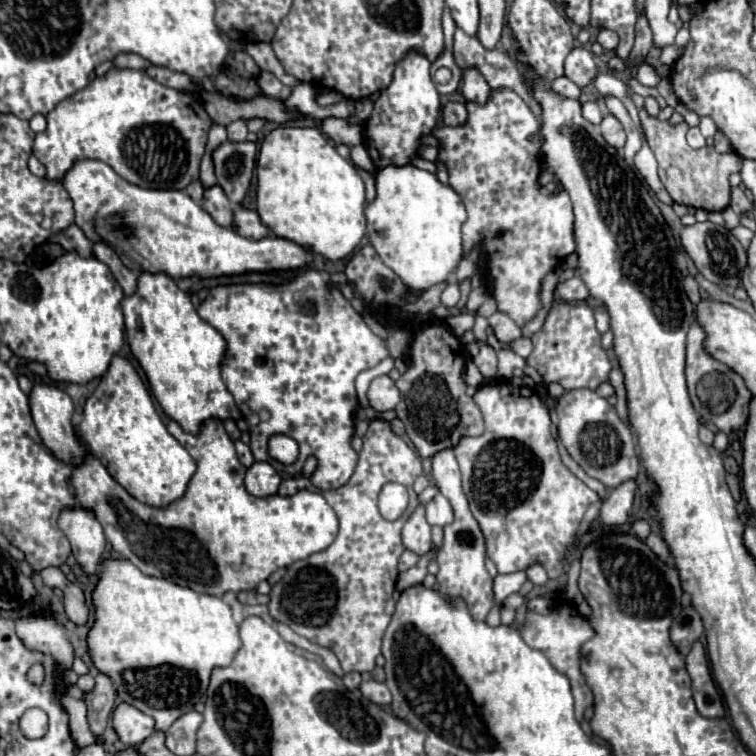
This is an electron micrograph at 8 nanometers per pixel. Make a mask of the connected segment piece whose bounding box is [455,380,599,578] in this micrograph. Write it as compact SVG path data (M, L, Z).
M497 380L495 384L479 388L473 400L483 414L485 432L477 438L463 438L463 442L455 446L455 458L461 468L463 490L469 498L471 512L487 540L487 556L495 562L499 574L525 570L531 562L539 560L549 572L549 578L557 578L565 566L563 556L567 546L573 542L587 508L599 502L599 494L561 462L557 442L551 434L549 410L533 388L511 386L509 382Z

